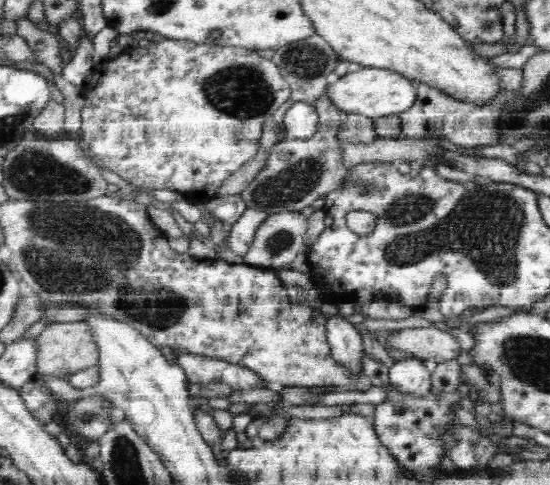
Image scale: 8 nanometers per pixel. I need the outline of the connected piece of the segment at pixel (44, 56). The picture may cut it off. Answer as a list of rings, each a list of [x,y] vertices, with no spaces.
[[[26,16],[17,20],[16,27],[16,34],[28,42],[39,64],[48,67],[52,73],[63,72],[67,56],[60,49],[62,42],[57,33],[47,34],[43,27],[33,24]]]

